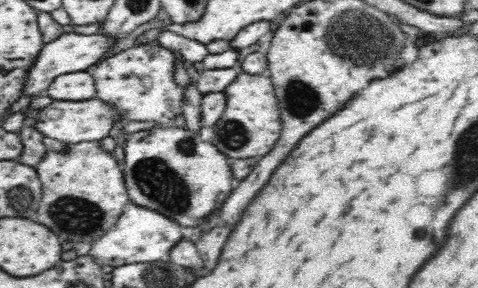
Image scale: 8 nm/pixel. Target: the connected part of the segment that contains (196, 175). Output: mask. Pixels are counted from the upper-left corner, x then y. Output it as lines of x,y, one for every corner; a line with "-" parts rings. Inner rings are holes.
173,124
166,127
155,125
149,130
139,130
130,134
124,147
124,155
123,170
127,191
131,195
130,201
149,209
157,209
187,227
201,225
201,221
207,215
217,211
235,183
235,177
233,177
231,165
227,163
228,157
225,153
221,153
213,142
203,140
199,131
177,127

